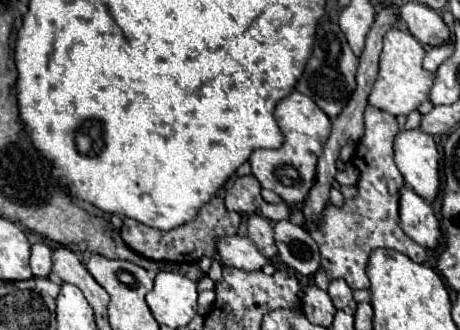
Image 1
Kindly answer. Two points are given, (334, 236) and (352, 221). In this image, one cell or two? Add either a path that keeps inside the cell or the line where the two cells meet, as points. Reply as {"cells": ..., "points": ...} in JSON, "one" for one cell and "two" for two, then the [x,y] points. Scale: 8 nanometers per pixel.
{"cells":"one","points":[[339,220]]}

